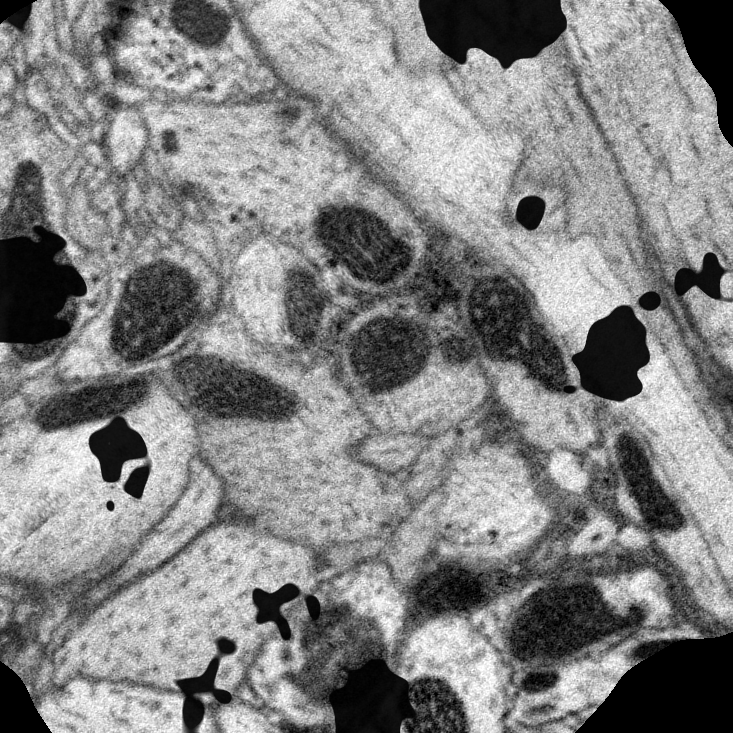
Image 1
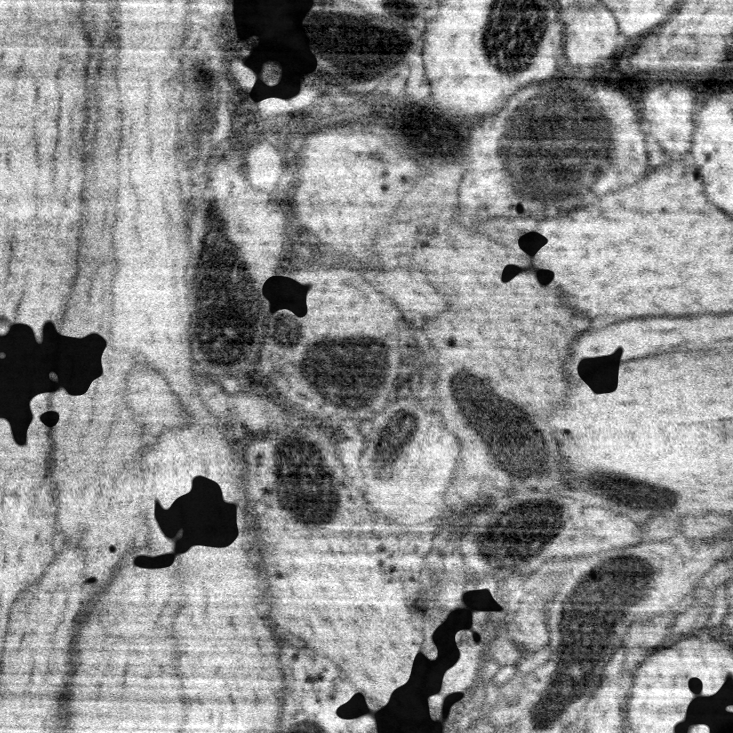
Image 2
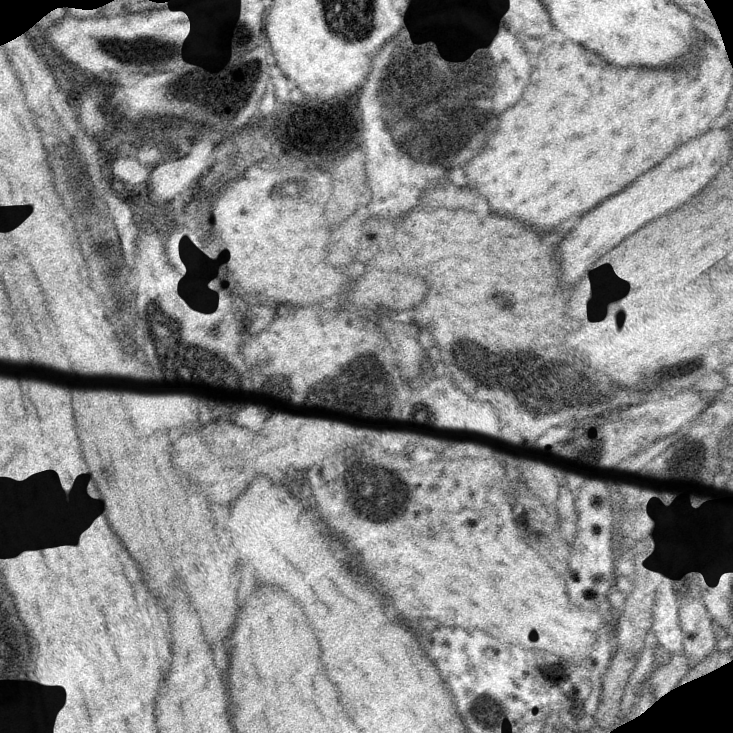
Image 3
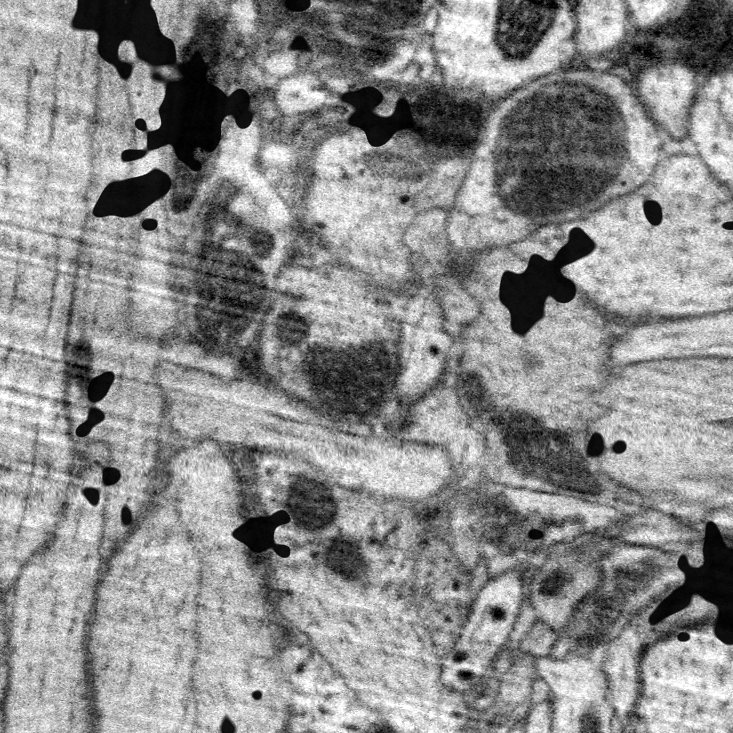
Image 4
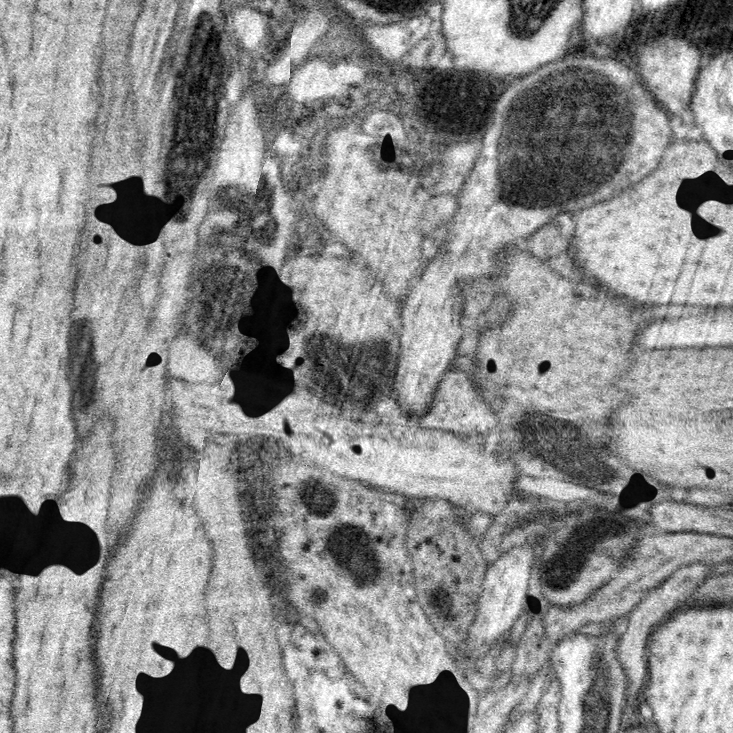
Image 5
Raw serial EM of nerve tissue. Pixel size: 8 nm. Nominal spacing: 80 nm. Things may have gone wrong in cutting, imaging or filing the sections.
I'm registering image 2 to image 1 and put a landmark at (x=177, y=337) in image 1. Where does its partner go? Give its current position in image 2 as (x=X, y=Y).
(x=507, y=497)

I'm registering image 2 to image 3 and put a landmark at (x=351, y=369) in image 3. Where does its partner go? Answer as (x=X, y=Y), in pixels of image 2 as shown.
(x=363, y=346)

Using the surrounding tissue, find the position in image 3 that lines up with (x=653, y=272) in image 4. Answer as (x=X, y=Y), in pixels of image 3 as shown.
(x=579, y=161)

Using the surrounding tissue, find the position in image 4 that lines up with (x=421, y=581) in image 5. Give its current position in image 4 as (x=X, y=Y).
(x=418, y=592)

